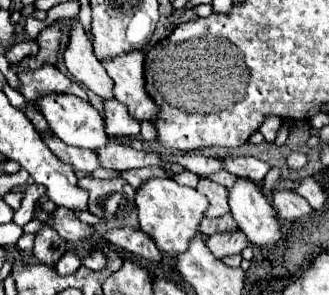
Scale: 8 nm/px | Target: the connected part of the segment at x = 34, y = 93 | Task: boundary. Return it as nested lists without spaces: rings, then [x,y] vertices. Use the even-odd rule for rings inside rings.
[[[42,66],[32,72],[18,72],[18,78],[20,78],[22,96],[26,96],[32,102],[36,102],[40,94],[48,92],[68,92],[88,102],[88,94],[54,66]]]

